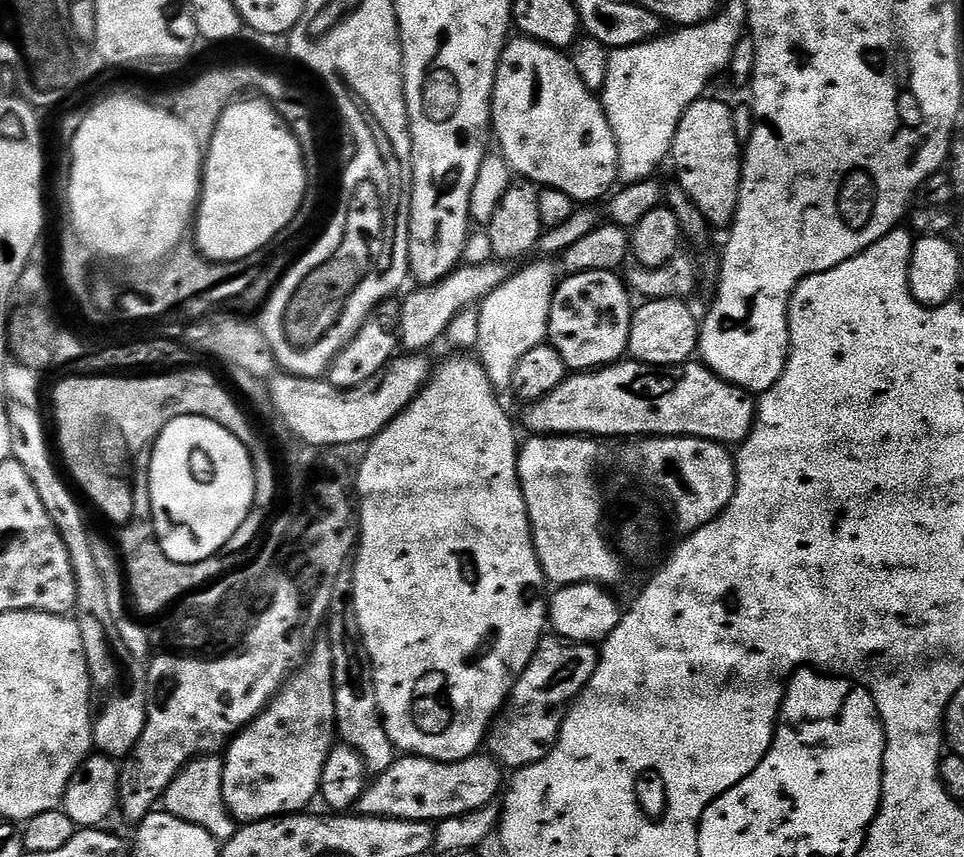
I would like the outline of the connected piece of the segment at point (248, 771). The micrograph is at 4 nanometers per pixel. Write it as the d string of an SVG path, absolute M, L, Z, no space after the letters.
M320 638L313 643L298 670L293 671L284 681L271 704L267 704L252 723L232 737L231 744L223 753L222 794L233 820L255 822L303 813L307 809L304 807L312 799L317 799L326 758L332 753L337 740L334 658L329 641Z

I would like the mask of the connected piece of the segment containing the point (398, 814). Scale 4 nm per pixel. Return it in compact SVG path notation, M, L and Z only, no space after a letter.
M404 754L396 758L384 773L377 775L373 784L371 781L365 787L355 811L361 816L385 816L391 820L439 822L493 803L501 795L505 783L503 774L501 765L488 754L447 762Z

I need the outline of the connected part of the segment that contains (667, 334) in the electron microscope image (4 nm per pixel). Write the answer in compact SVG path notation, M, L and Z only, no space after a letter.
M644 300L633 311L627 355L639 364L669 368L689 363L697 355L700 342L698 316L684 300Z

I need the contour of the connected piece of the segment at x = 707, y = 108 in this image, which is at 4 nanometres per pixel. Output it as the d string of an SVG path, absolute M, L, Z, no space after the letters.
M701 98L682 114L670 153L670 164L676 167L675 179L694 198L709 225L727 229L736 216L740 193L742 141L734 134L733 109L720 100Z

